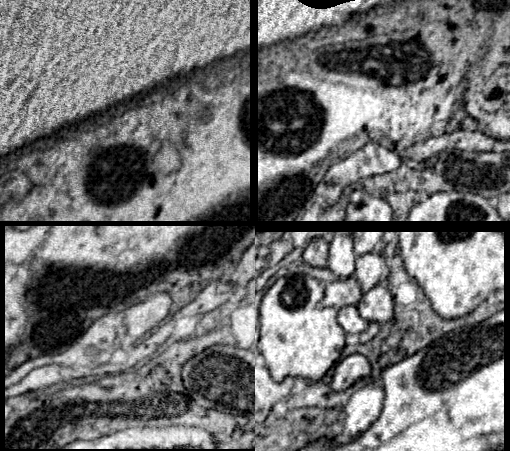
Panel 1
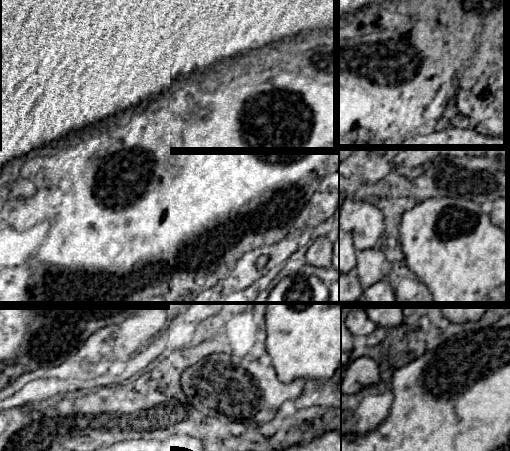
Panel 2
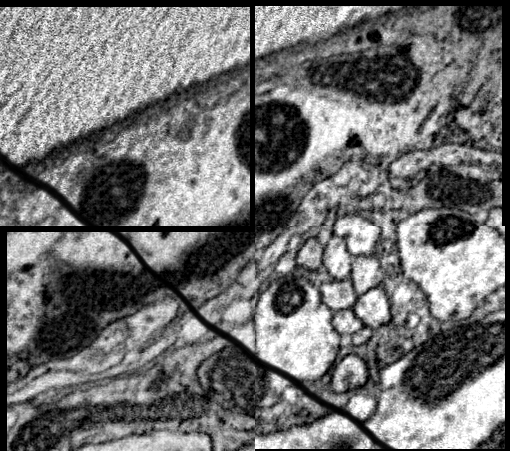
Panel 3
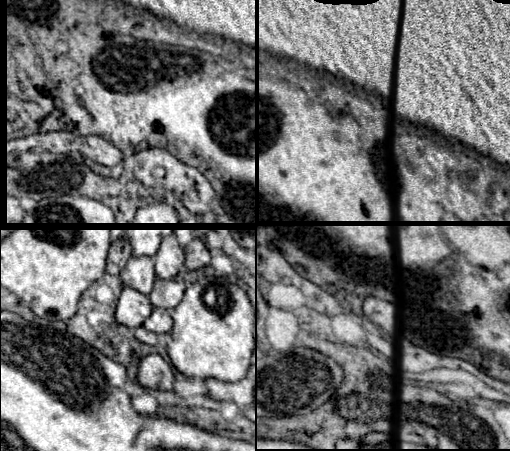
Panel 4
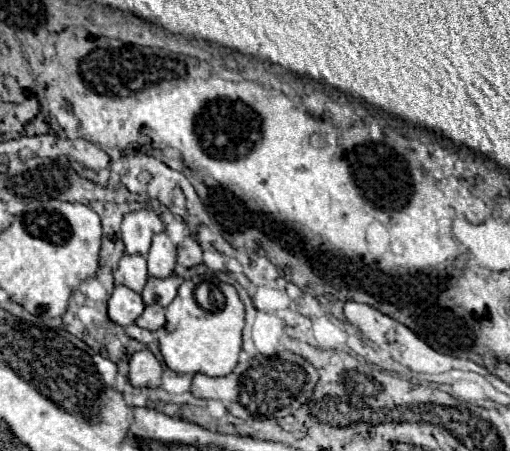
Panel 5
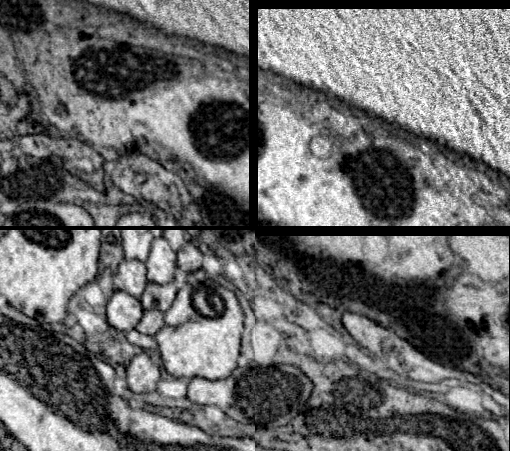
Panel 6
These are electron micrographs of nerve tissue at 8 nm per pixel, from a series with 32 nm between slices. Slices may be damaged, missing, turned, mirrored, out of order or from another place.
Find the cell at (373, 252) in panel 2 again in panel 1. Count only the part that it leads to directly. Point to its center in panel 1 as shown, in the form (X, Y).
(371, 270)

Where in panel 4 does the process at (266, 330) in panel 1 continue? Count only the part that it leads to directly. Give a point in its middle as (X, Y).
(206, 343)

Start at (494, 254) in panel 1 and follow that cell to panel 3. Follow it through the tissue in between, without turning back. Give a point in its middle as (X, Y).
(445, 247)

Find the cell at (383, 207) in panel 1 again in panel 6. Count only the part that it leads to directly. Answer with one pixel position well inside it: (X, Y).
(137, 234)

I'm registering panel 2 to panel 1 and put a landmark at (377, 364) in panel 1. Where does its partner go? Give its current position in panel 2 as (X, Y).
(385, 366)

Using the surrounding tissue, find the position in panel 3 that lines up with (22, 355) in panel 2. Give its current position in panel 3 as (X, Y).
(32, 348)

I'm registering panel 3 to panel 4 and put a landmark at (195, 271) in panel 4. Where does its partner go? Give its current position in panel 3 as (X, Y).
(310, 272)

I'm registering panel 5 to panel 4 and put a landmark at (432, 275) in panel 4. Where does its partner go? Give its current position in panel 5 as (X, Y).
(446, 277)

